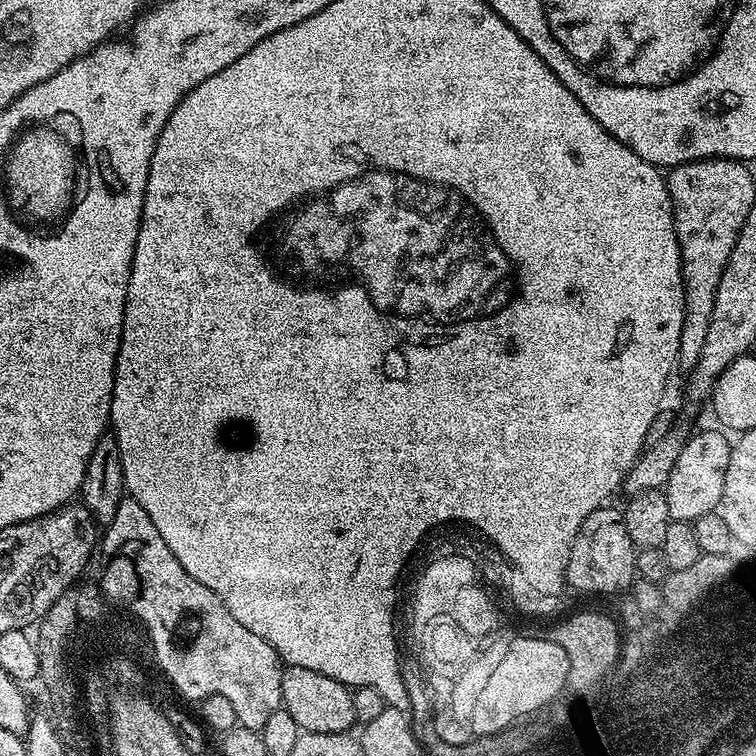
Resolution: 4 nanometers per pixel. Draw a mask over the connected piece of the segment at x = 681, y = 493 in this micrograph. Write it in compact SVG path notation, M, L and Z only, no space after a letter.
M715 431L689 435L682 446L682 454L678 454L678 462L674 462L674 470L670 470L670 478L664 483L662 491L673 520L691 522L702 518L702 514L710 514L719 509L733 441L723 431Z

